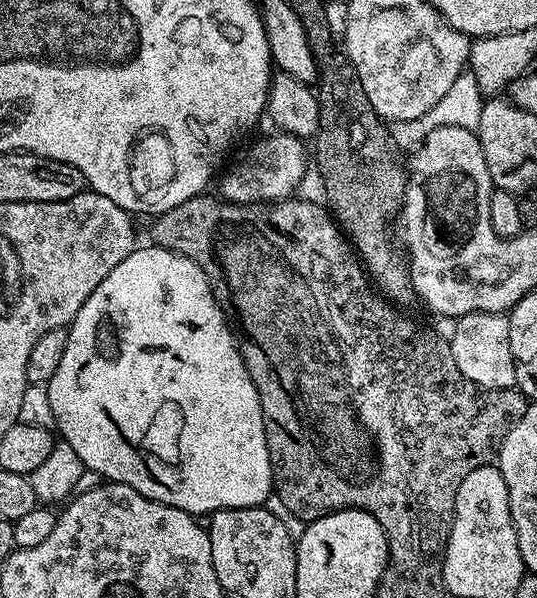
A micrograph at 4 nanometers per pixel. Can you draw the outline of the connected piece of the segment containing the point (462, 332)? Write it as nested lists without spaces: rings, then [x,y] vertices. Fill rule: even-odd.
[[[478,313],[468,317],[460,317],[454,322],[455,330],[449,333],[453,360],[465,379],[480,385],[482,389],[514,389],[515,360],[513,359],[513,347],[509,347],[509,316],[502,313]]]

